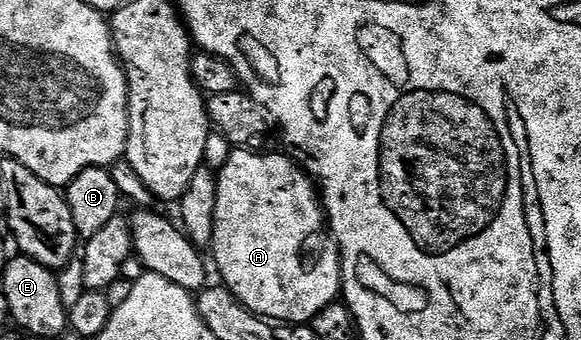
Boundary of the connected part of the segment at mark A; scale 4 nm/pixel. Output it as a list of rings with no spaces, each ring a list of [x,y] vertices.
[[[239,147],[232,152],[225,167],[218,170],[217,176],[217,207],[215,208],[215,222],[213,223],[213,239],[209,246],[209,252],[215,256],[215,265],[219,268],[218,280],[243,304],[250,313],[256,313],[259,317],[266,317],[272,323],[311,323],[323,309],[337,301],[342,290],[342,267],[340,265],[339,250],[334,244],[328,243],[320,253],[312,255],[308,261],[303,261],[303,252],[307,249],[311,237],[315,237],[325,229],[325,214],[321,204],[320,194],[314,180],[298,164],[295,165],[287,157],[279,153],[251,153],[250,148]]]

